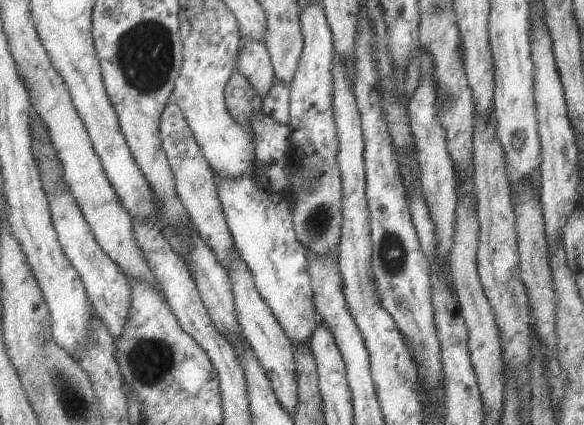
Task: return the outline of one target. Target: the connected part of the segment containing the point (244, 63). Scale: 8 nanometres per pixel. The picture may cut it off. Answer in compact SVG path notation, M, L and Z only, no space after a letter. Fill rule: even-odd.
M244 40L241 50L238 71L249 78L249 83L255 87L255 91L267 99L267 95L276 80L276 69L274 68L268 46L259 41Z

